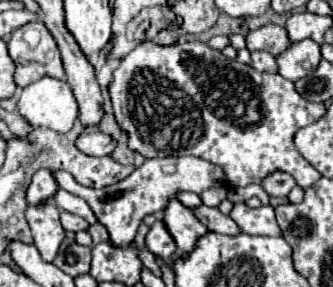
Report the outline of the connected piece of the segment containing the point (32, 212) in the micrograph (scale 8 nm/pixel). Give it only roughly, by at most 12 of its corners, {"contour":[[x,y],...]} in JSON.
{"contour":[[53,201],[29,205],[25,219],[45,261],[65,237]]}

